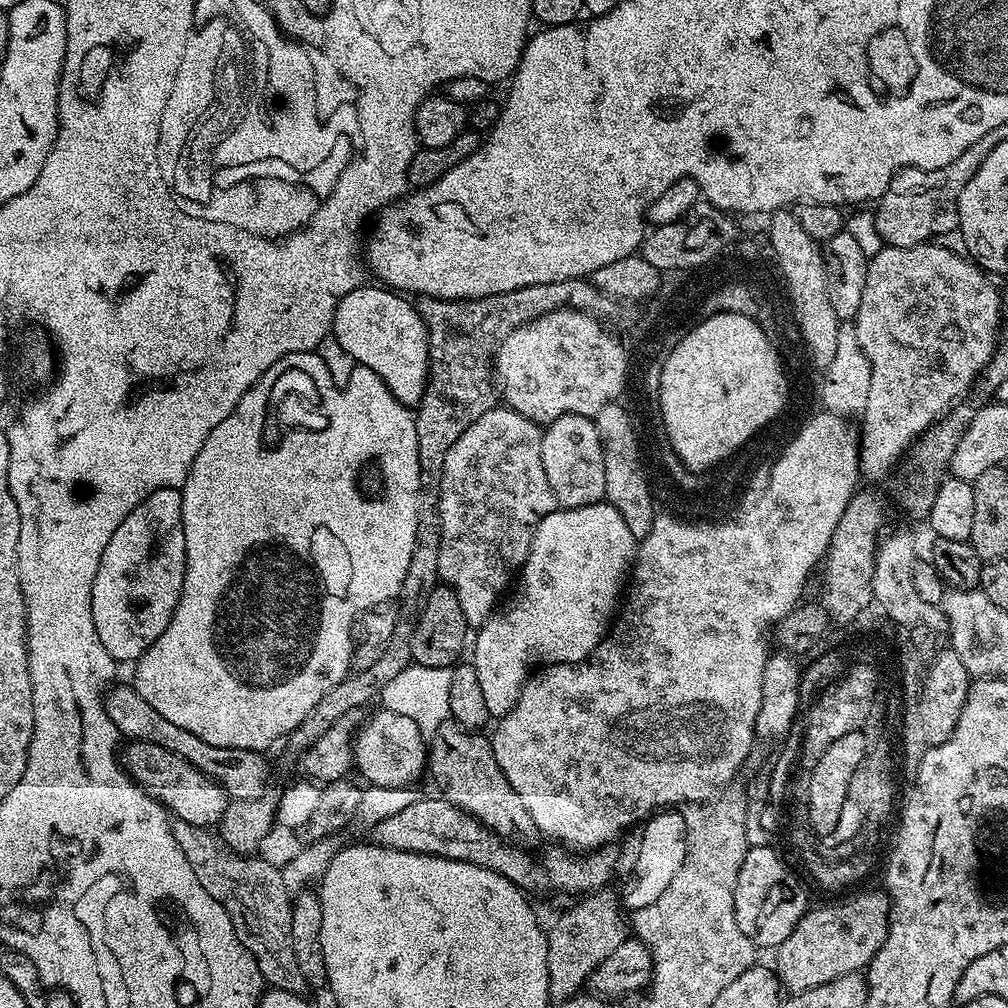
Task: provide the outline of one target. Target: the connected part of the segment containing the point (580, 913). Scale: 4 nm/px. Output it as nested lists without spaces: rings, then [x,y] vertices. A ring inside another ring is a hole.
[[[598,890],[581,897],[580,902],[564,911],[547,931],[547,988],[554,1004],[577,995],[592,977],[592,972],[618,950],[627,939],[628,928],[620,914],[617,900],[608,890]]]

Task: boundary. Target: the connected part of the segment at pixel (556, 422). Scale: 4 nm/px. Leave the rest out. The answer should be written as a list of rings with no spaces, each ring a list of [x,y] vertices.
[[[566,414],[554,418],[543,429],[542,470],[546,470],[546,482],[554,490],[554,498],[560,508],[581,508],[599,504],[606,497],[606,462],[595,419],[591,416]]]

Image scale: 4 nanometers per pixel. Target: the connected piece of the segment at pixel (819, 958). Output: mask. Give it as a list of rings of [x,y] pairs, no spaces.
[[[883,891],[860,892],[832,904],[811,907],[776,949],[774,971],[785,991],[795,994],[825,985],[842,974],[860,972],[888,937],[890,901]]]

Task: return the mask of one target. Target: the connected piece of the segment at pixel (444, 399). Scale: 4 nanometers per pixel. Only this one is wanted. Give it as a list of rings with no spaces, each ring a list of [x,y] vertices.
[[[583,279],[567,280],[566,282],[554,282],[553,284],[539,284],[538,286],[526,286],[525,288],[515,288],[513,292],[503,292],[502,294],[494,294],[486,298],[478,298],[477,300],[433,300],[424,298],[419,301],[418,307],[420,316],[424,320],[424,325],[428,331],[428,385],[424,388],[424,397],[420,399],[418,407],[415,409],[416,433],[418,434],[418,466],[420,467],[420,513],[418,514],[418,534],[414,538],[414,554],[410,554],[410,566],[406,570],[406,578],[404,585],[398,597],[398,615],[396,620],[400,624],[416,624],[416,619],[420,617],[420,610],[424,607],[432,589],[437,587],[440,580],[440,571],[438,570],[438,550],[442,546],[442,534],[440,533],[440,483],[442,482],[442,466],[446,462],[446,454],[450,450],[450,446],[454,446],[454,442],[458,442],[458,438],[462,438],[462,434],[470,427],[475,420],[482,414],[486,414],[486,410],[497,407],[498,404],[498,385],[494,379],[494,357],[496,355],[496,346],[510,335],[515,328],[523,324],[529,324],[534,318],[538,318],[547,312],[553,312],[555,308],[568,306],[575,301],[576,304],[584,304],[590,299],[591,283],[585,282]]]

